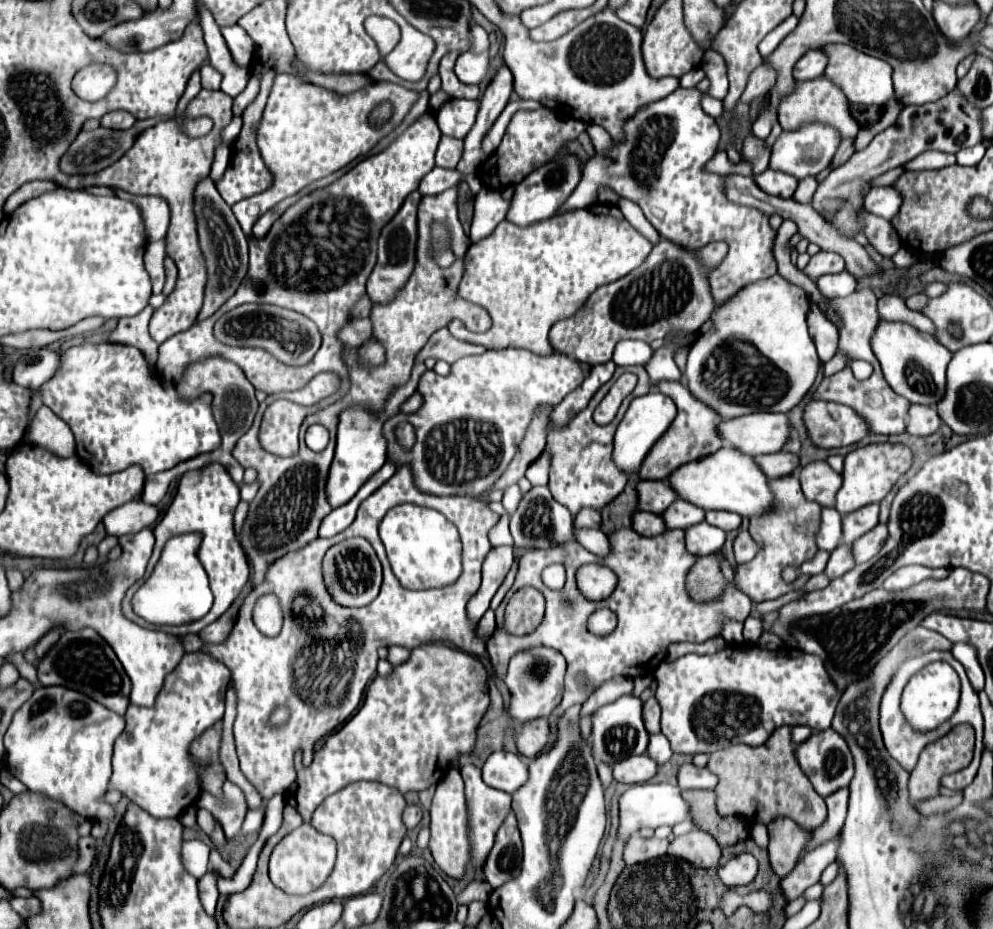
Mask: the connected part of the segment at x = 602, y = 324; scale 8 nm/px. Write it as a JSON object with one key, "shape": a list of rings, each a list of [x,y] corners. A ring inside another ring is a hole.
{"shape":[[[660,241],[648,259],[630,275],[598,287],[572,317],[558,321],[552,329],[552,347],[576,361],[590,365],[608,363],[614,347],[622,339],[640,339],[652,343],[674,331],[696,333],[710,319],[714,299],[708,289],[708,267],[726,257],[724,243],[712,243],[700,253],[688,253],[670,241]]]}

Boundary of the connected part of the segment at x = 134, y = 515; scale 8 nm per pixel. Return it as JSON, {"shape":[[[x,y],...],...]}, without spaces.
{"shape":[[[132,501],[122,507],[116,507],[112,513],[104,517],[106,535],[122,537],[130,533],[138,533],[140,529],[152,525],[158,517],[158,511],[154,505],[148,505],[144,501]]]}

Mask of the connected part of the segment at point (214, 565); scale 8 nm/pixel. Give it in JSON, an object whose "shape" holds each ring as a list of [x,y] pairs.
{"shape":[[[210,463],[204,471],[190,471],[184,477],[181,477],[178,483],[178,493],[176,493],[176,501],[172,501],[170,509],[166,511],[166,515],[162,517],[162,521],[153,529],[155,537],[155,545],[146,569],[144,579],[152,573],[164,543],[180,533],[202,533],[202,542],[198,551],[198,558],[210,579],[210,589],[214,593],[214,605],[210,609],[210,613],[190,625],[182,625],[182,627],[168,627],[168,625],[152,625],[146,623],[144,619],[140,619],[138,615],[134,615],[130,599],[134,595],[134,589],[130,587],[124,601],[122,601],[122,613],[126,619],[148,627],[148,629],[156,629],[156,631],[164,631],[164,633],[172,633],[172,635],[188,635],[188,633],[198,633],[202,631],[202,627],[210,625],[212,621],[220,619],[222,613],[228,611],[228,607],[234,603],[234,599],[240,595],[240,591],[244,589],[244,585],[248,583],[248,561],[244,551],[240,549],[240,543],[236,541],[236,533],[234,533],[234,509],[240,501],[240,489],[238,485],[232,481],[232,477],[228,475],[228,471],[220,465],[220,463]]]}

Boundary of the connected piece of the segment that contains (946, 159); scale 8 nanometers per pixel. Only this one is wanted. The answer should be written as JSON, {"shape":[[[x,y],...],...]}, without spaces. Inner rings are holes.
{"shape":[[[924,151],[922,155],[918,155],[914,161],[910,161],[906,165],[906,169],[912,171],[922,171],[922,169],[942,169],[942,167],[950,167],[956,163],[956,157],[950,153],[940,153],[940,151]]]}

